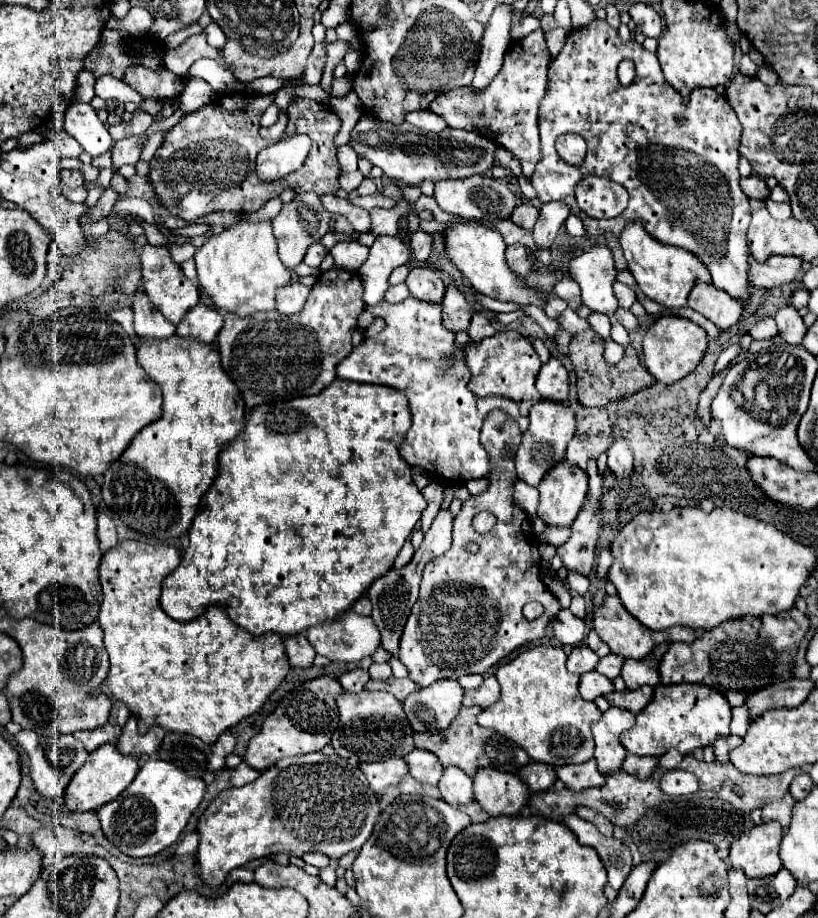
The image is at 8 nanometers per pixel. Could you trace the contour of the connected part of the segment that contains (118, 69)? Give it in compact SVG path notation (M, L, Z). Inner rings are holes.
M103 31L103 45L95 47L85 57L83 69L91 71L95 79L103 75L123 79L129 67L149 67L151 71L165 69L163 43L151 37L129 39L129 35L121 35L121 31L111 31L105 37Z

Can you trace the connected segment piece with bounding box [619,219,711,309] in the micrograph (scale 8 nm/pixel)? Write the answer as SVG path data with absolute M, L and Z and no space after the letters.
M635 219L633 223L629 223L629 227L625 227L625 231L621 231L619 235L619 243L623 247L627 265L629 265L629 273L635 277L635 281L639 283L641 291L657 301L663 307L685 307L687 305L687 297L689 291L693 287L695 281L705 281L711 283L711 275L709 269L691 253L685 249L677 249L677 247L665 247L663 243L657 243L657 239L653 239L645 227L641 227L641 221Z

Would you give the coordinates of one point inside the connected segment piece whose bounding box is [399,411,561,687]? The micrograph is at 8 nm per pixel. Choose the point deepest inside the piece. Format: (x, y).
(449, 633)

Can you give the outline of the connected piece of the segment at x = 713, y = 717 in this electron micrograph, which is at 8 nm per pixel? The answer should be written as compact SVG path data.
M657 685L651 703L637 715L637 723L621 733L623 747L633 755L659 757L669 749L677 749L681 755L691 753L697 747L707 747L719 737L727 737L731 723L731 707L727 699L705 685Z

